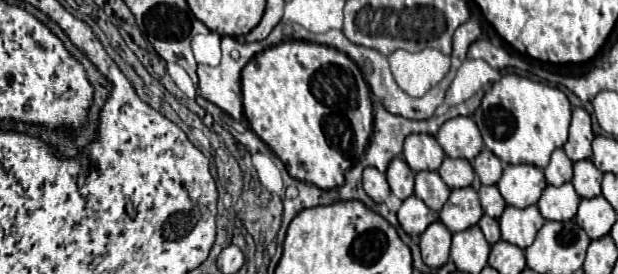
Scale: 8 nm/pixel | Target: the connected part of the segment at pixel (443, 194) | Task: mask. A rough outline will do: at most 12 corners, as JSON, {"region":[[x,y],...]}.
{"region":[[437,172],[415,174],[415,196],[433,212],[449,198],[449,186]]}

